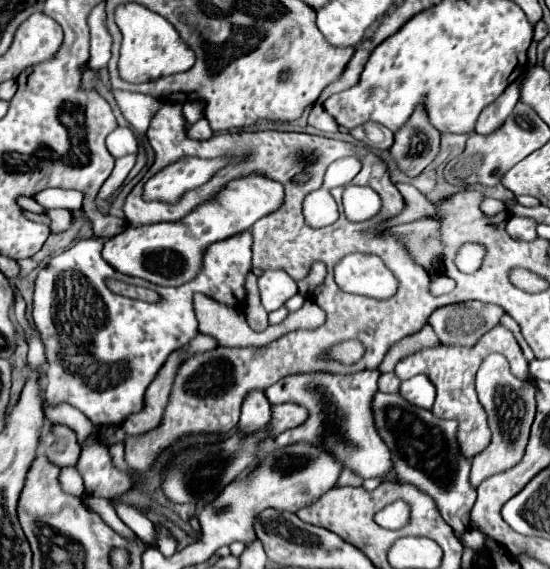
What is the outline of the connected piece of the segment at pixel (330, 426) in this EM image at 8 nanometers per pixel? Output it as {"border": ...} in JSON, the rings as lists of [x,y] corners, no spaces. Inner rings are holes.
{"border":[[[364,370],[346,376],[314,372],[314,374],[294,374],[282,378],[280,382],[264,390],[270,406],[294,402],[308,408],[310,418],[302,426],[278,434],[274,440],[276,446],[288,446],[294,442],[312,442],[314,446],[320,446],[336,454],[346,464],[346,468],[354,470],[364,480],[380,478],[382,482],[398,482],[392,470],[390,450],[384,444],[384,440],[380,440],[372,420],[372,398],[378,390],[376,382],[378,382],[378,370]]]}

